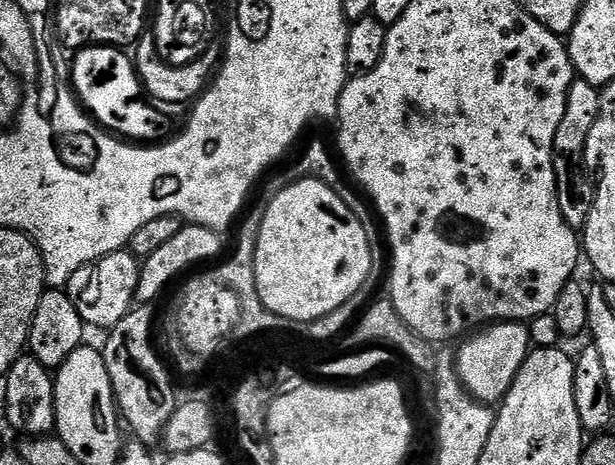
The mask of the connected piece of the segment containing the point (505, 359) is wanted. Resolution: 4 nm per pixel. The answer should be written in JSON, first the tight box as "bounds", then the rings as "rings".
{"bounds":[455,322,530,403],"rings":[[[495,322],[478,329],[461,344],[461,351],[455,354],[457,376],[461,383],[478,402],[500,403],[530,352],[528,325],[519,322]]]}

